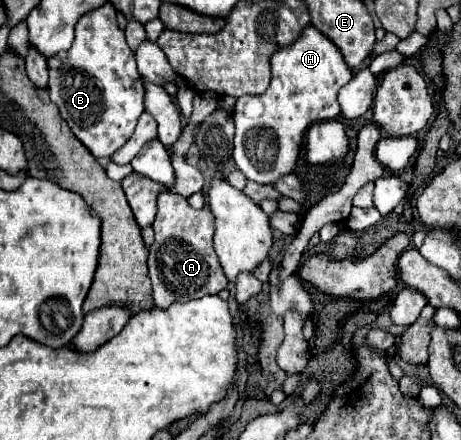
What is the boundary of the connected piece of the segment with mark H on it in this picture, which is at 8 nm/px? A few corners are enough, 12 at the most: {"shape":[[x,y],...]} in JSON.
{"shape":[[313,25],[271,57],[263,95],[237,99],[233,161],[291,173],[305,131],[339,115],[353,77]]}

